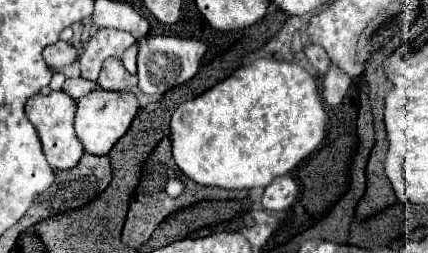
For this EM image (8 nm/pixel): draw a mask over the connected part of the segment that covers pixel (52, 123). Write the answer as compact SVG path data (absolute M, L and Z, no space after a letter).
M63 90L59 92L51 92L49 96L41 96L35 94L29 98L25 112L27 118L31 120L31 124L35 126L35 130L39 132L41 144L43 144L43 152L47 156L47 162L55 168L55 170L69 170L73 166L77 166L77 162L81 160L81 156L85 154L81 140L77 138L75 130L73 130L73 118L75 118L75 106L77 102L65 94Z

